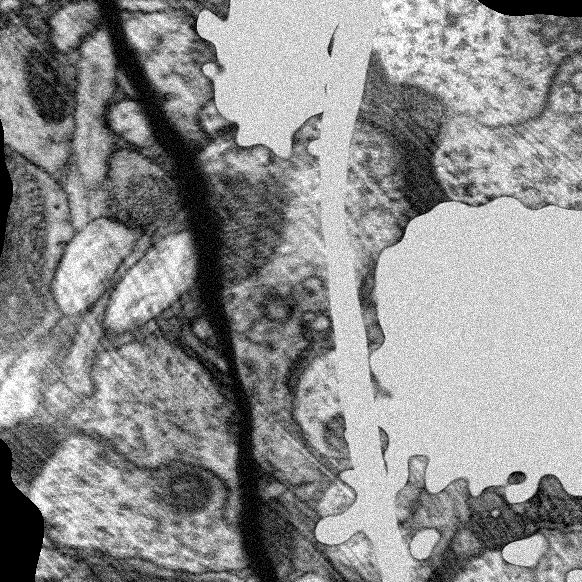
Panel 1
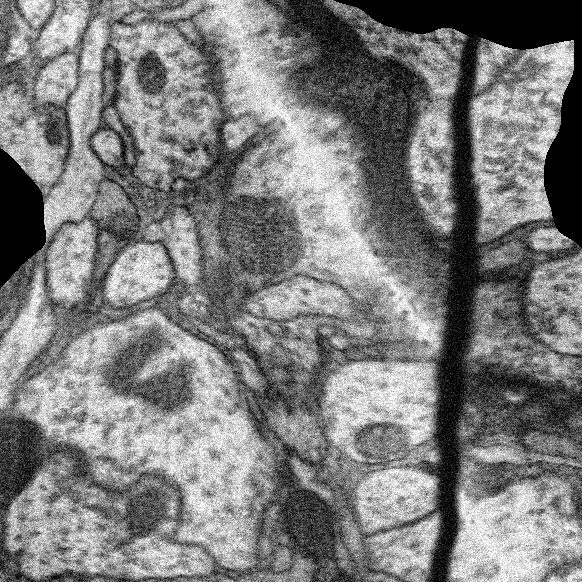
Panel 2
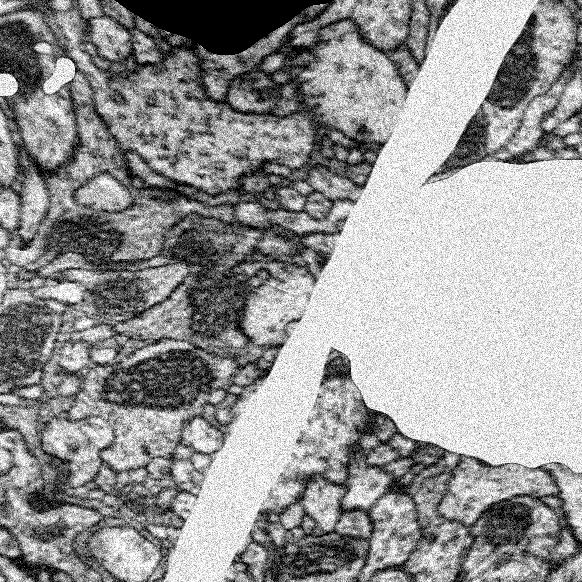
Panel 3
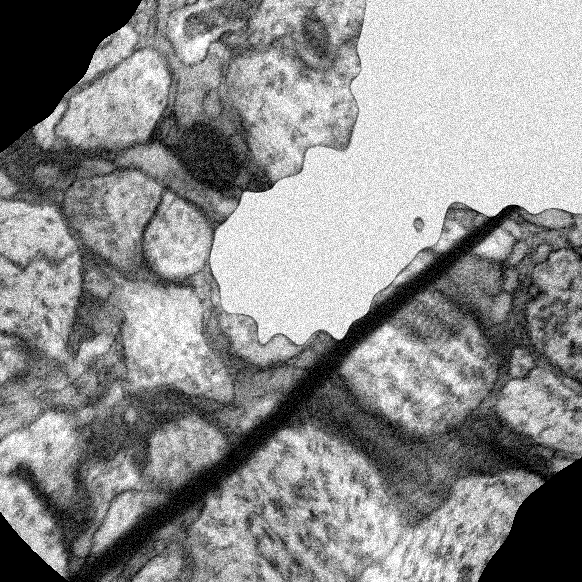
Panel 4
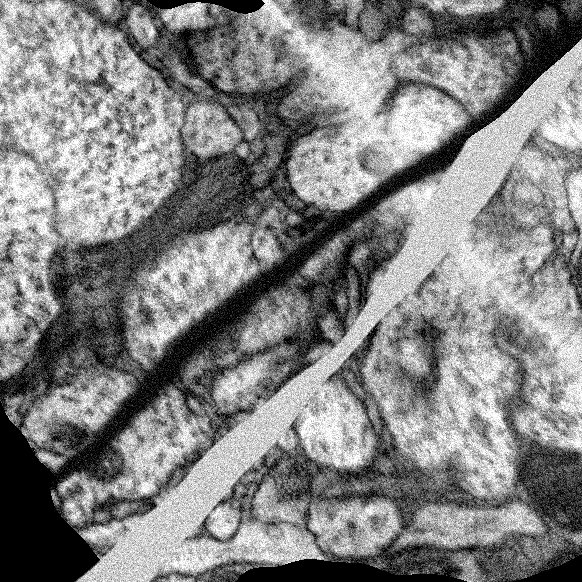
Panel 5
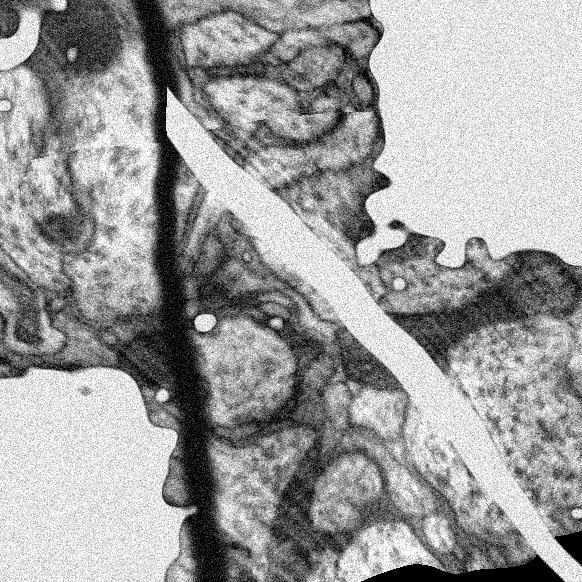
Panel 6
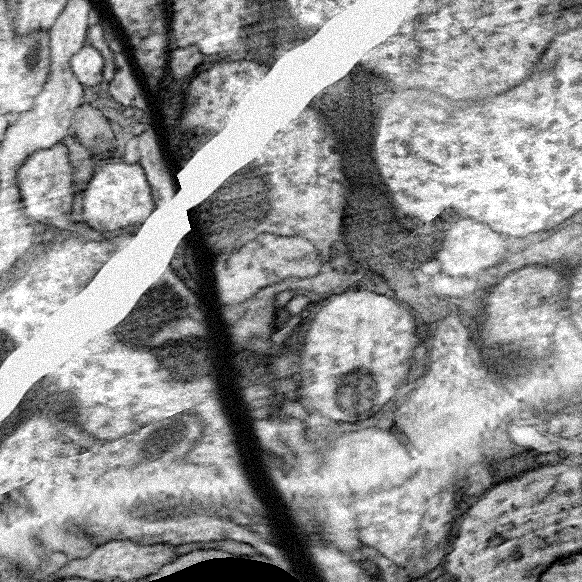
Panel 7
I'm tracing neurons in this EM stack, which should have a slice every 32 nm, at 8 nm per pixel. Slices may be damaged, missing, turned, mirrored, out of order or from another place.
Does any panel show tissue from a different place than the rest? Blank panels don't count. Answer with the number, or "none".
3

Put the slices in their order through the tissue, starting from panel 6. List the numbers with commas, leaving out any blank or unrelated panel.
6, 4, 7, 2, 5, 1

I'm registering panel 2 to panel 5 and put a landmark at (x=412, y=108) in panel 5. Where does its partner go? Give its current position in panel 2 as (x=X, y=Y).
(x=419, y=488)

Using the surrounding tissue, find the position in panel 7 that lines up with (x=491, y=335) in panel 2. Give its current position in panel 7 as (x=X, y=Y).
(x=533, y=318)

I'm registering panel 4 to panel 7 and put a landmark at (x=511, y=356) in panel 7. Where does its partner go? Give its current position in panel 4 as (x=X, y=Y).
(x=163, y=415)

